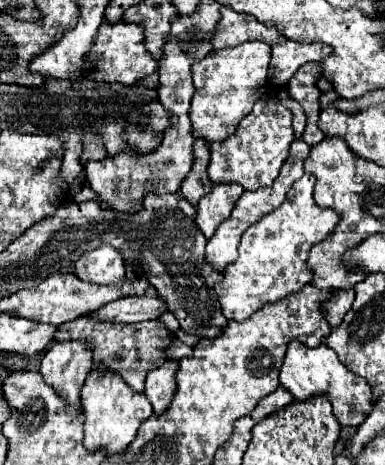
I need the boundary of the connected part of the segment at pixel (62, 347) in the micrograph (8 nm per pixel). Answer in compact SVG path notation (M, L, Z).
M52 343L52 347L42 357L40 373L48 385L68 403L80 403L80 387L88 377L88 367L92 355L84 343Z

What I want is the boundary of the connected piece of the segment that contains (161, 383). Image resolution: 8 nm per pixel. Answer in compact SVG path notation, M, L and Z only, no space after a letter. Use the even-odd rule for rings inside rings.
M166 361L162 367L148 371L144 395L148 397L156 415L162 415L172 401L172 395L176 391L176 379L174 379L176 367L178 367L178 363Z

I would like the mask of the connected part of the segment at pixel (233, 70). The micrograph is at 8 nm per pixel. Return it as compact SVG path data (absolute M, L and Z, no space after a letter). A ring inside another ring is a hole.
M248 41L232 51L218 51L216 55L206 55L202 61L192 65L194 75L194 97L190 105L192 133L194 137L204 137L206 141L222 141L232 131L236 131L240 119L252 111L252 103L260 99L262 85L264 95L268 93L268 63L270 45L260 41Z

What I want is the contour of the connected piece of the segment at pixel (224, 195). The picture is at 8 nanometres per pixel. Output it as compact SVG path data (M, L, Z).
M220 183L212 187L210 195L204 195L200 199L200 203L196 205L196 225L200 227L206 239L210 239L216 227L230 217L242 193L244 189L236 183Z

